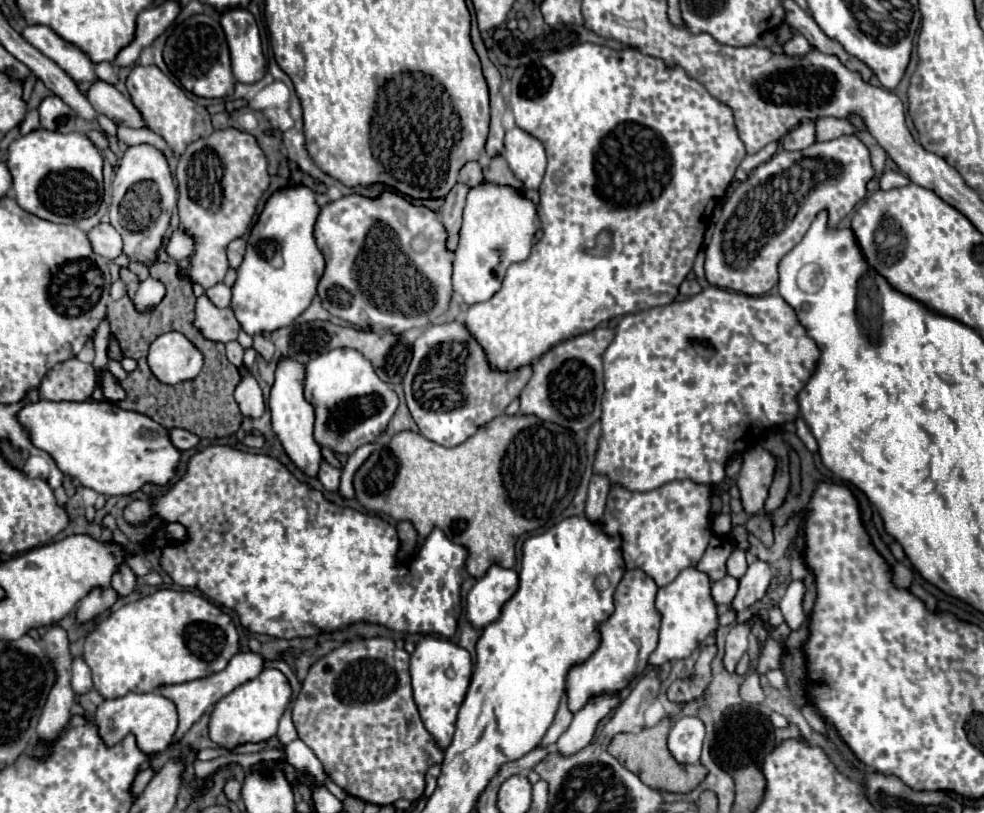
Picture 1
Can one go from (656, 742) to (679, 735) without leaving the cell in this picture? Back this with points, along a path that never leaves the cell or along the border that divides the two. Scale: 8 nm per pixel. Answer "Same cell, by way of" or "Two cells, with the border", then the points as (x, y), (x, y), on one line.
Two cells, with the border (673, 724), (670, 733), (667, 737), (667, 749), (670, 751), (671, 757), (674, 757), (674, 760), (678, 762), (679, 765), (694, 765), (699, 762)

